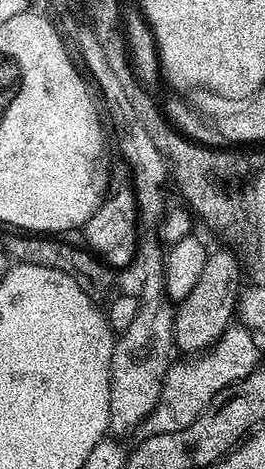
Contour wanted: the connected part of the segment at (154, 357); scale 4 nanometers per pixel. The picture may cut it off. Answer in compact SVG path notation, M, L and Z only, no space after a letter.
M144 231L140 237L137 266L141 268L143 284L139 291L136 319L116 339L110 362L110 431L117 436L137 430L159 402L164 376L175 353L175 306L167 295L164 268L165 248L155 231Z

